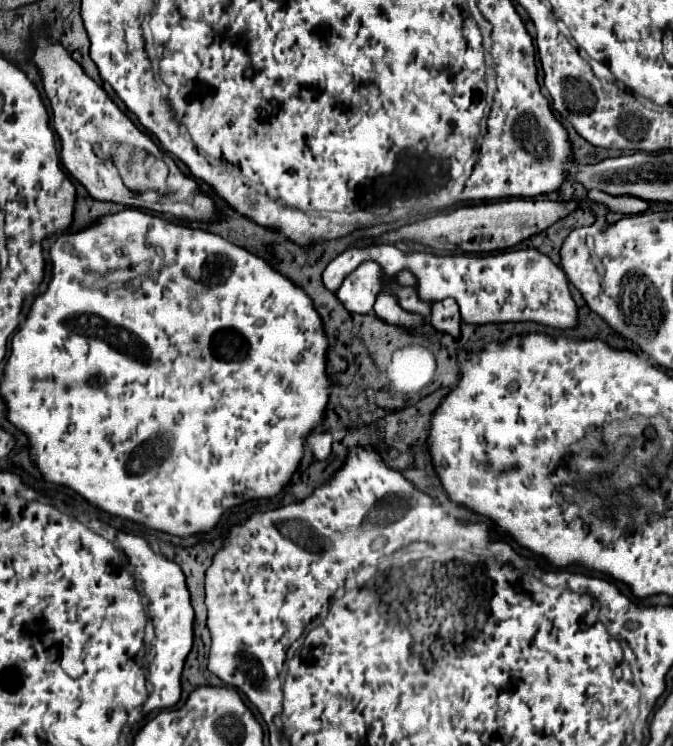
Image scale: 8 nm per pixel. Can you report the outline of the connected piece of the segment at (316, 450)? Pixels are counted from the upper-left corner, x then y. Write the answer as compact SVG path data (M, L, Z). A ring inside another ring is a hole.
M317 432L307 438L309 450L313 452L313 456L317 460L325 460L331 454L331 442L333 442L333 438L329 432Z

